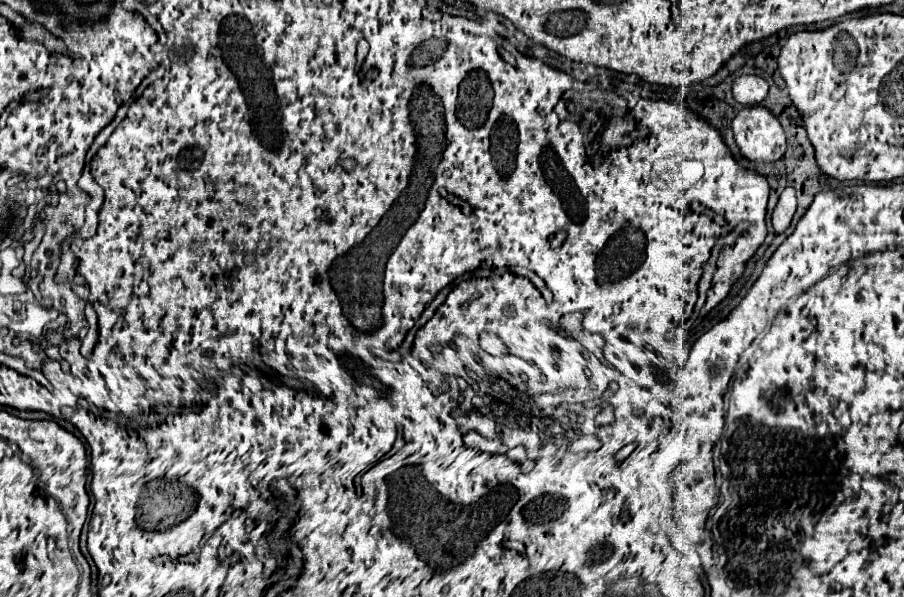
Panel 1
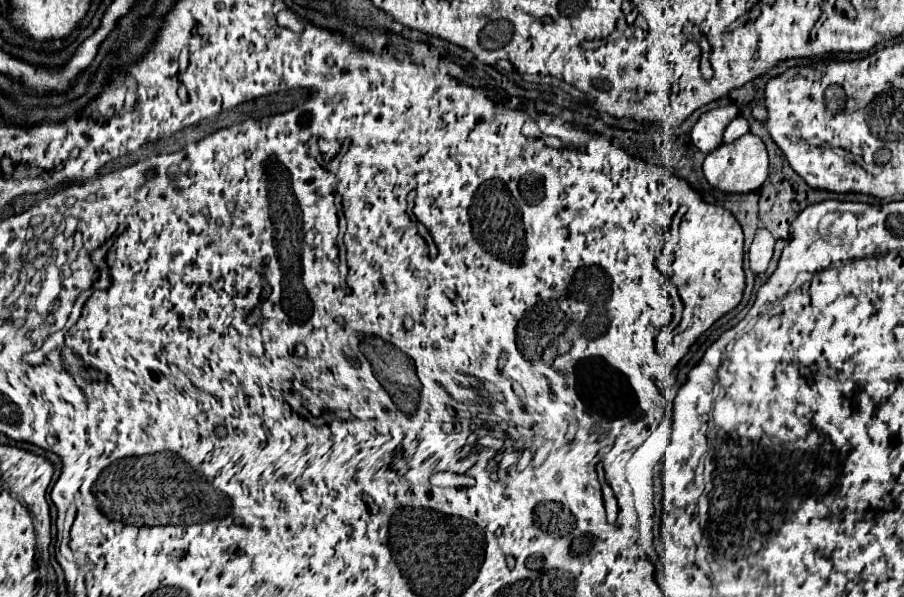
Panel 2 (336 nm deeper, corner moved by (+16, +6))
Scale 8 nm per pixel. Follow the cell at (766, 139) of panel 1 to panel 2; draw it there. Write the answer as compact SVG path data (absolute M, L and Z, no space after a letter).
M748 132L744 138L736 140L732 146L720 146L720 148L712 150L706 156L704 164L702 164L702 172L704 172L708 184L714 190L728 192L728 194L758 192L760 186L768 178L768 152L766 152L766 146L758 136Z

